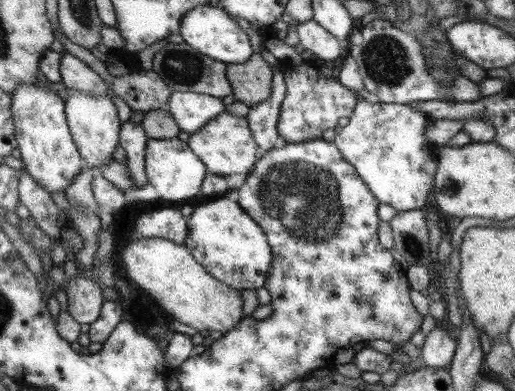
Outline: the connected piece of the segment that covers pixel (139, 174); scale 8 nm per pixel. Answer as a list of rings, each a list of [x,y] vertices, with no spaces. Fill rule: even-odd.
[[[128,119],[121,124],[119,134],[119,146],[126,151],[127,164],[131,177],[135,180],[136,188],[142,188],[147,184],[145,171],[145,154],[149,136],[142,124],[137,124]]]

